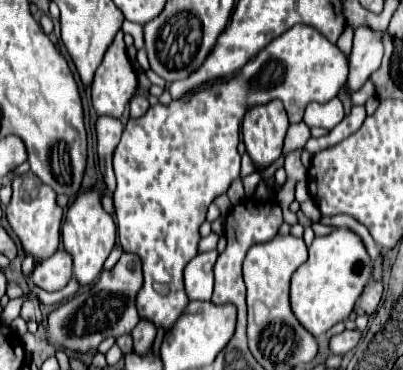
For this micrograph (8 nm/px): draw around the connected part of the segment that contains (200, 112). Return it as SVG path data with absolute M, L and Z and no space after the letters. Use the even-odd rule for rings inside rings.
M295 25L281 37L271 41L265 49L261 49L261 53L257 53L229 81L215 81L187 95L185 99L173 99L169 105L157 103L155 107L149 107L145 115L129 119L121 143L117 145L113 155L113 167L117 171L117 189L113 193L113 201L117 237L123 245L123 251L135 253L143 261L145 283L137 295L137 311L141 317L153 321L157 327L169 329L189 303L183 289L183 269L197 255L197 245L201 239L199 225L205 221L207 207L217 195L227 191L233 179L239 177L239 127L247 109L279 99L285 105L289 123L299 123L307 103L327 103L337 95L345 81L347 59L337 49L337 45L329 43L321 33L307 25ZM157 285L165 285L167 293L159 293Z

